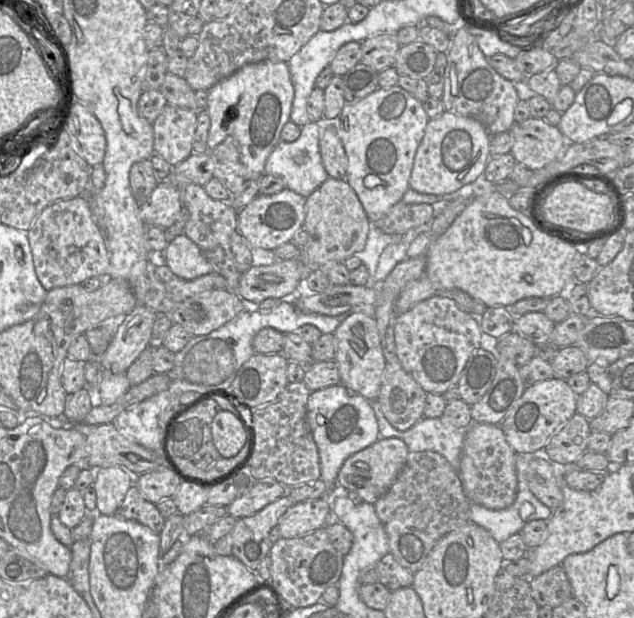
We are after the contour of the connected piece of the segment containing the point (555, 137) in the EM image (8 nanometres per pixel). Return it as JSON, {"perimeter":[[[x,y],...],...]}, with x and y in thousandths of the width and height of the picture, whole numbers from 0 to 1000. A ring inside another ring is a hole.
{"perimeter":[[[836,189],[812,197],[803,210],[809,220],[809,236],[804,248],[814,262],[828,267],[836,275],[849,275],[874,261],[890,244],[896,230],[879,204],[864,201],[856,191]]]}

